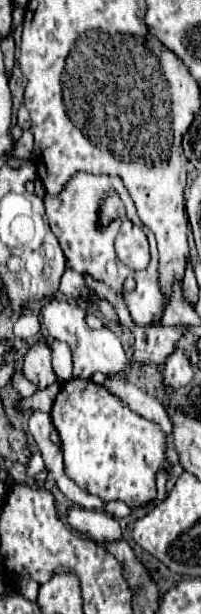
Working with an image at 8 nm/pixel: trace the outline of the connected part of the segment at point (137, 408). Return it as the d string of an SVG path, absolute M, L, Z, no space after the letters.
M122 376L106 378L104 386L114 396L118 396L134 414L138 414L138 416L142 416L146 420L152 420L162 428L162 432L166 434L166 460L170 464L178 464L178 452L176 452L174 442L172 442L172 422L168 420L168 414L166 414L164 406L158 400L154 400L150 394L146 394L144 390L130 384Z

